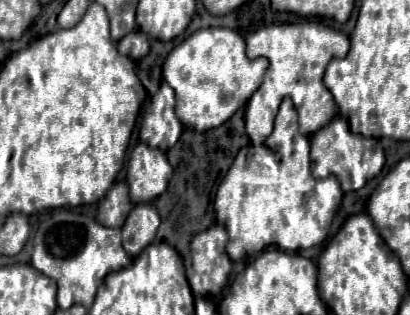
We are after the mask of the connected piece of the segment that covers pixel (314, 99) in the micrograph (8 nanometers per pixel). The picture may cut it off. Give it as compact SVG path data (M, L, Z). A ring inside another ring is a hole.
M273 23L248 34L245 43L246 55L250 59L266 57L270 61L264 83L252 93L246 105L246 133L252 145L262 145L262 139L266 139L272 133L274 119L284 97L292 97L298 111L300 131L304 135L316 133L336 115L336 103L332 99L332 93L322 83L322 75L326 71L326 65L334 57L338 59L346 57L350 49L348 35L328 27L326 23ZM298 84L301 84L300 103L296 101Z

